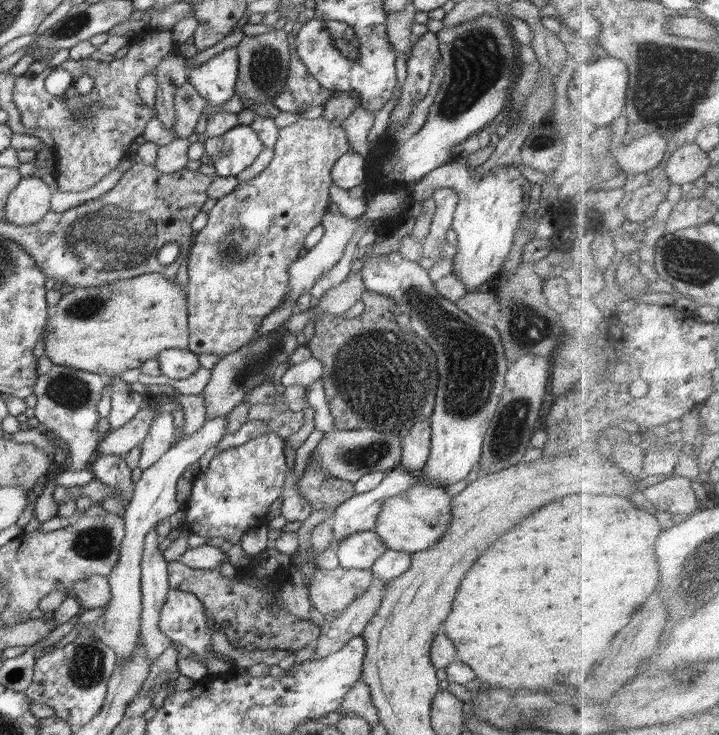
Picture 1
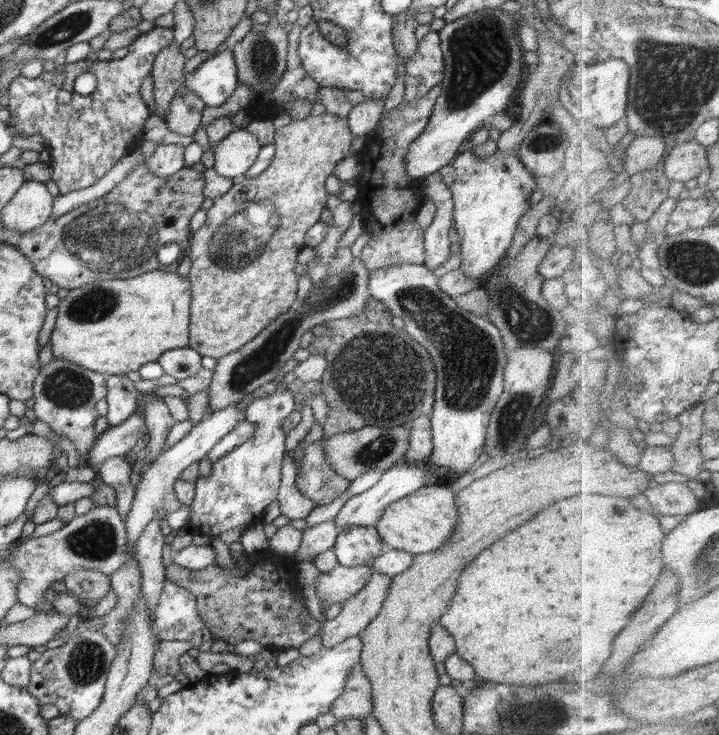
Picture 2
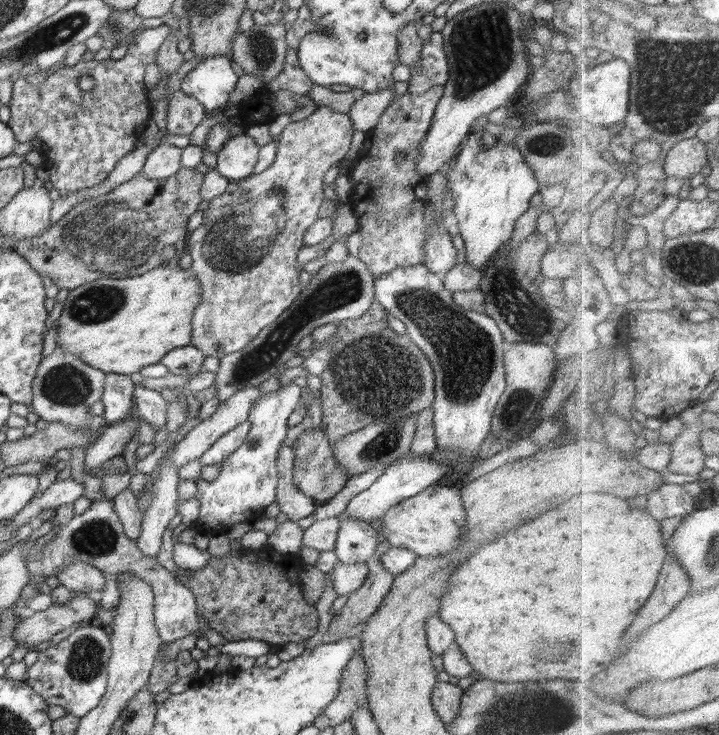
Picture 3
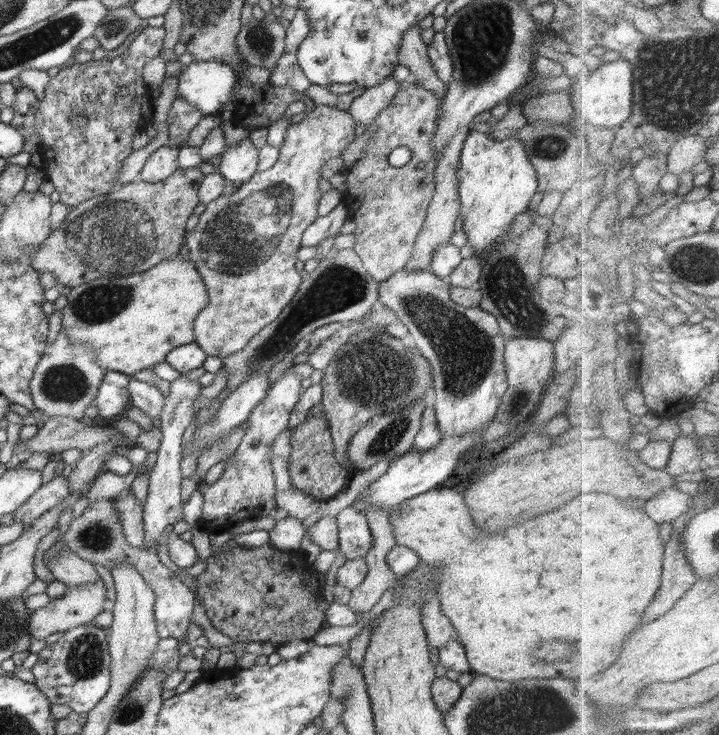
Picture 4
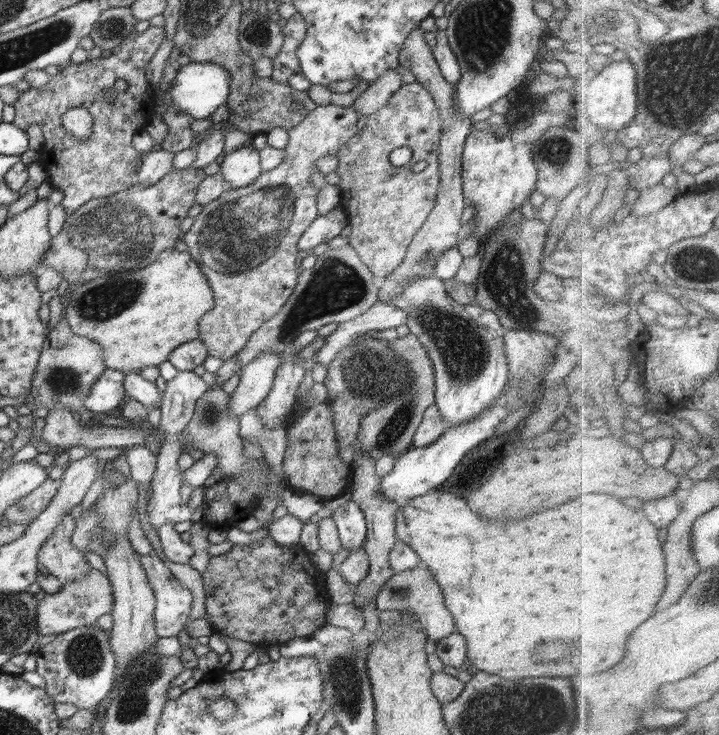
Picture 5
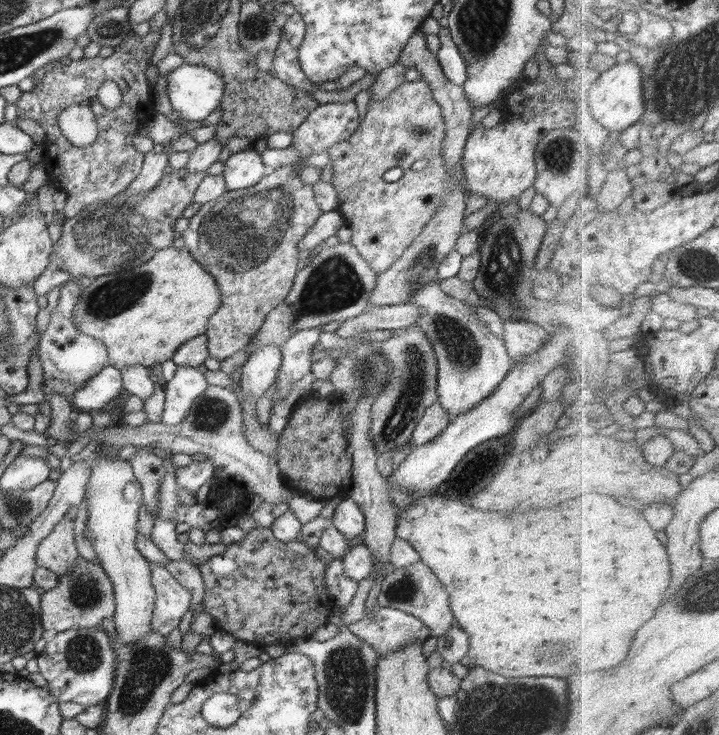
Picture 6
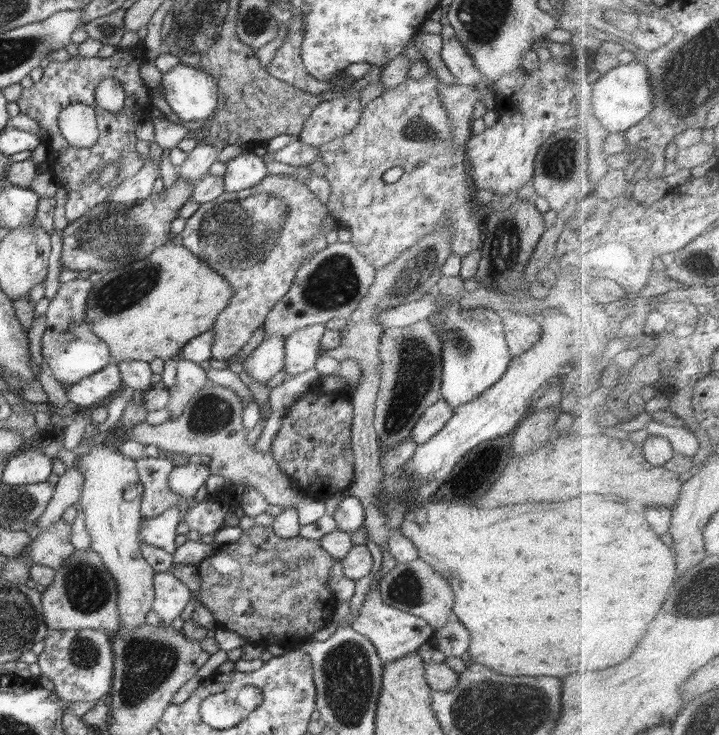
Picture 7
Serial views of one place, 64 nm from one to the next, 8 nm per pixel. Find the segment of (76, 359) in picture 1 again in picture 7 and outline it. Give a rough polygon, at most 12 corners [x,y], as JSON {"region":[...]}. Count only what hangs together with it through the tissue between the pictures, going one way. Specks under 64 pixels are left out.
{"region":[[184,245],[102,274],[86,322],[116,361],[174,359],[231,286]]}

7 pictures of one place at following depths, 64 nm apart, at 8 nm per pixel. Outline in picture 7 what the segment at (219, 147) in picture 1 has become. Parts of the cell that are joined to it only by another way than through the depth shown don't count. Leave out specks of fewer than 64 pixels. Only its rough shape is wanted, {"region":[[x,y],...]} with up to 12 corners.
{"region":[[250,151],[226,163],[226,191],[252,188],[267,161]]}

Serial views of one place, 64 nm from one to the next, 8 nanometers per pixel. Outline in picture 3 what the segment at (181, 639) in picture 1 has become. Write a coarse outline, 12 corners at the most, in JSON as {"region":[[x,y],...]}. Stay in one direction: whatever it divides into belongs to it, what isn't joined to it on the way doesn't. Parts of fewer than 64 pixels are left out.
{"region":[[108,498],[25,556],[26,601],[73,560],[132,572],[163,642],[203,636],[194,593],[141,554]]}

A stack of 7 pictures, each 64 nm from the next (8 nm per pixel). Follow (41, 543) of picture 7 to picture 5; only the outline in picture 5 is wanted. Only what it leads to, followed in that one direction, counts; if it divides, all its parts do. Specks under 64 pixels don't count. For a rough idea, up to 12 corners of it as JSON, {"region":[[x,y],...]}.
{"region":[[68,512],[40,547],[37,562],[63,583],[91,569],[71,543]]}

